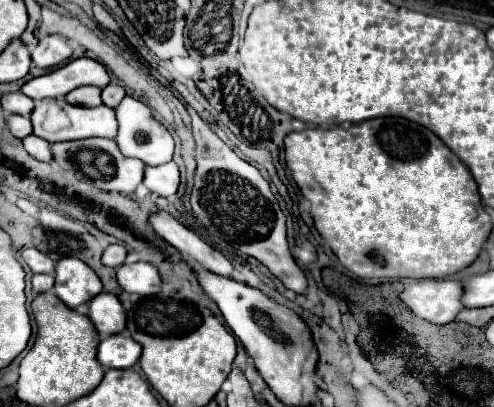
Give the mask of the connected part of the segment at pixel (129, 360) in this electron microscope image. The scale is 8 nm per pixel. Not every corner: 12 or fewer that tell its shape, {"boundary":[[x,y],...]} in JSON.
{"boundary":[[127,329],[99,343],[103,367],[127,369],[141,357],[141,345]]}

